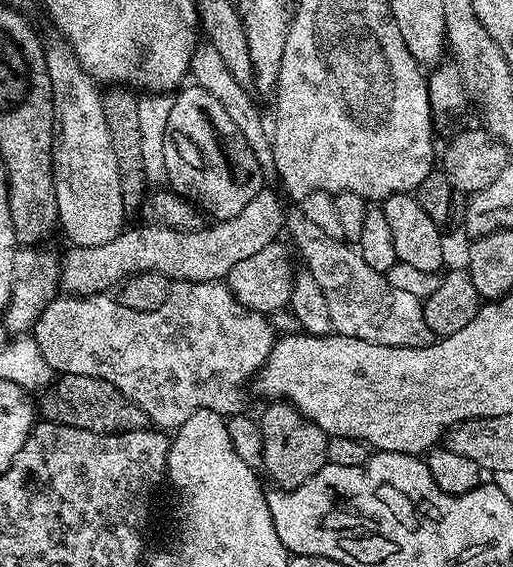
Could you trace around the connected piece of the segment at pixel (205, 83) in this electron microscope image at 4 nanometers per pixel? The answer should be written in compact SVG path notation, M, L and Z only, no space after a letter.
M211 44L197 45L196 55L192 58L190 78L195 85L200 86L206 92L210 92L210 96L214 96L214 100L218 100L218 104L222 104L222 108L226 108L230 120L234 120L234 124L238 124L238 132L242 132L242 136L246 136L246 144L249 144L250 150L258 162L265 185L277 185L280 174L274 161L271 133L264 124L264 118L260 115L260 110L256 107L255 100L248 95L250 93L249 87L244 86L234 78L230 68L226 66L226 60L222 60L222 56L218 54Z

